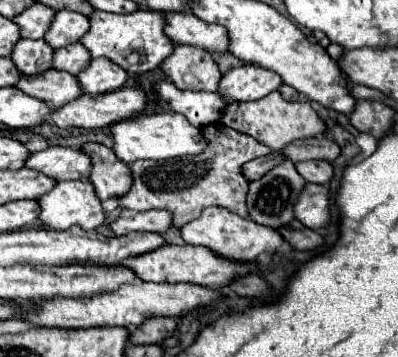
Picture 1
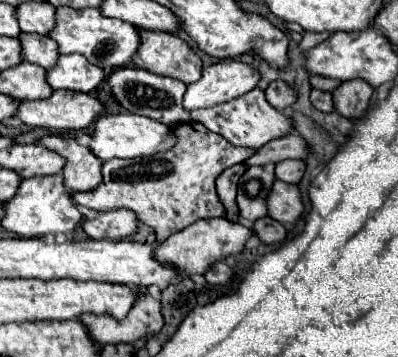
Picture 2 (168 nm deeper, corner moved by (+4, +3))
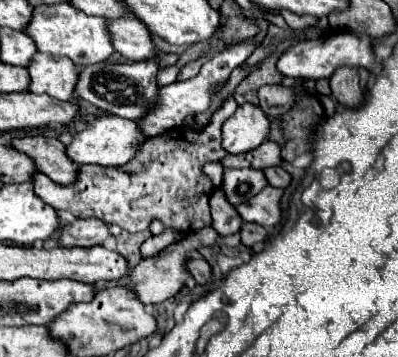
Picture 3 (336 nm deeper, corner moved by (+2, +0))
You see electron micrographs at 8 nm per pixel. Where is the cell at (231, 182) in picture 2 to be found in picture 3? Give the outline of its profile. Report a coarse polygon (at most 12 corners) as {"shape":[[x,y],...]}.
{"shape":[[215,189],[211,227],[221,235],[237,233],[243,219]]}

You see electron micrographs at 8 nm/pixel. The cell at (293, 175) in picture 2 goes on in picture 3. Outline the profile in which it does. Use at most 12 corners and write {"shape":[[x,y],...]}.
{"shape":[[283,167],[263,171],[271,187],[283,189],[291,177]]}

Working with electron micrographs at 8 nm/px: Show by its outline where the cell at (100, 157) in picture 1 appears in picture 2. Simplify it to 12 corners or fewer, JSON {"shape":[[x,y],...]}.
{"shape":[[45,136],[41,144],[67,158],[71,192],[101,184],[103,162],[75,138]]}

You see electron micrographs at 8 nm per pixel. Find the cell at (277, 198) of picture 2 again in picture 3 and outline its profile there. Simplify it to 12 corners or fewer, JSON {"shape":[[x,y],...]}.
{"shape":[[267,185],[235,209],[243,221],[273,229],[281,189]]}

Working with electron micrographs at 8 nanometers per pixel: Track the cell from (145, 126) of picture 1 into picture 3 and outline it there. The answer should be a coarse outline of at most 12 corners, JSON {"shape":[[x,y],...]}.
{"shape":[[97,117],[65,153],[77,165],[121,167],[145,135],[137,123]]}

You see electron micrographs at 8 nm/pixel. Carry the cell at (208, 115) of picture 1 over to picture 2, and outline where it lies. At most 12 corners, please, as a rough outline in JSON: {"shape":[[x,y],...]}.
{"shape":[[141,68],[107,76],[123,108],[163,124],[189,122],[185,84]]}

